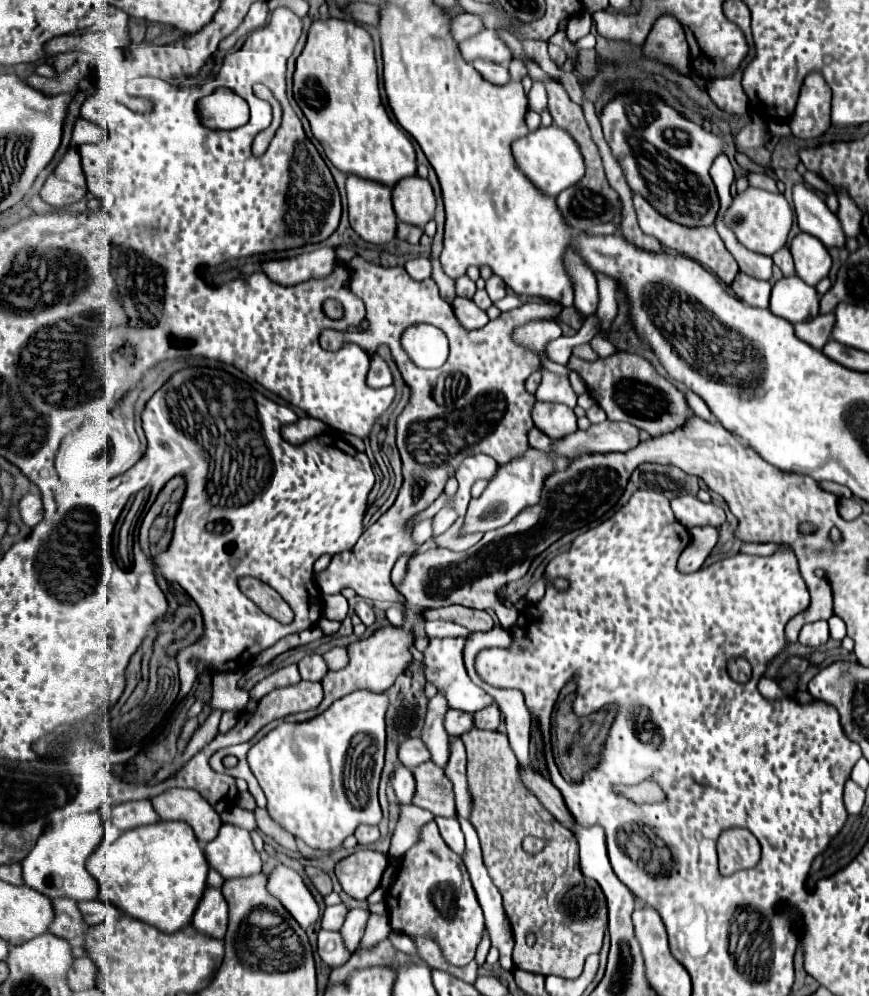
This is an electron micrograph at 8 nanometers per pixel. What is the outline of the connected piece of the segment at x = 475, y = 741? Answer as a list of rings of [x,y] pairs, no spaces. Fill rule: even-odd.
[[[472,728],[472,730],[468,730],[468,732],[462,734],[462,742],[464,742],[464,746],[466,746],[466,754],[468,754],[468,792],[470,792],[470,798],[472,798],[470,822],[472,822],[474,830],[478,832],[478,838],[480,838],[480,844],[482,844],[484,866],[486,866],[486,870],[488,870],[492,882],[496,884],[496,888],[498,888],[500,894],[502,894],[504,910],[506,910],[506,916],[508,916],[510,926],[512,926],[512,936],[514,936],[514,966],[520,968],[520,970],[526,970],[526,972],[542,974],[542,976],[550,976],[550,974],[554,974],[554,976],[562,976],[562,978],[574,980],[574,978],[578,978],[578,976],[582,974],[582,966],[584,966],[586,956],[590,956],[590,954],[598,954],[600,948],[602,948],[602,938],[604,938],[604,932],[606,932],[606,928],[608,928],[606,898],[604,898],[604,894],[602,894],[598,882],[594,882],[594,880],[590,880],[590,878],[586,878],[586,876],[582,876],[582,872],[580,872],[580,866],[578,866],[578,842],[576,842],[576,836],[574,836],[570,830],[566,830],[564,826],[560,826],[560,824],[558,824],[558,822],[556,822],[556,820],[554,820],[554,818],[552,818],[552,816],[542,808],[542,804],[538,804],[538,800],[536,800],[536,798],[526,790],[526,786],[520,784],[520,776],[518,776],[518,760],[516,760],[516,756],[514,756],[514,752],[510,752],[510,744],[508,744],[506,736],[500,734],[500,732],[490,732],[490,730],[478,730],[478,728]],[[526,836],[536,836],[536,838],[542,838],[542,840],[546,842],[546,844],[544,844],[544,850],[538,854],[538,860],[536,860],[536,862],[534,862],[534,860],[532,860],[532,858],[522,850],[522,840],[524,840]],[[556,878],[564,878],[564,880],[566,880],[566,890],[546,890],[546,888],[550,888],[550,884],[552,884]],[[548,892],[556,892],[556,898],[554,898],[554,900],[548,898]],[[530,932],[532,932],[534,938],[536,938],[532,946],[526,944],[526,936],[528,936]]]

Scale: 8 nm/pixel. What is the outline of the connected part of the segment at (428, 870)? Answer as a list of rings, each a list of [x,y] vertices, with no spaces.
[[[428,822],[420,840],[404,854],[396,882],[386,892],[386,908],[390,926],[396,932],[434,936],[450,964],[466,966],[475,958],[484,932],[482,908],[462,858],[446,846],[436,822]]]

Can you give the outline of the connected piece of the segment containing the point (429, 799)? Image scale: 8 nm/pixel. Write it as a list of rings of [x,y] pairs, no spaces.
[[[424,762],[414,770],[416,778],[416,794],[412,804],[432,812],[434,816],[456,816],[454,808],[454,792],[450,788],[450,780],[436,764]]]

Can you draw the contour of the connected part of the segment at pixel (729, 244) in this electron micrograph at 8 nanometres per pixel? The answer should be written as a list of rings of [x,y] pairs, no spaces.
[[[718,214],[716,230],[718,230],[720,238],[724,240],[726,248],[730,250],[730,254],[736,258],[740,272],[744,272],[752,278],[758,278],[758,280],[770,280],[770,276],[772,276],[772,258],[770,256],[762,256],[762,254],[742,248],[742,244],[738,244],[738,240],[736,240],[734,232],[730,232],[730,228],[726,228],[722,224],[722,214]]]

